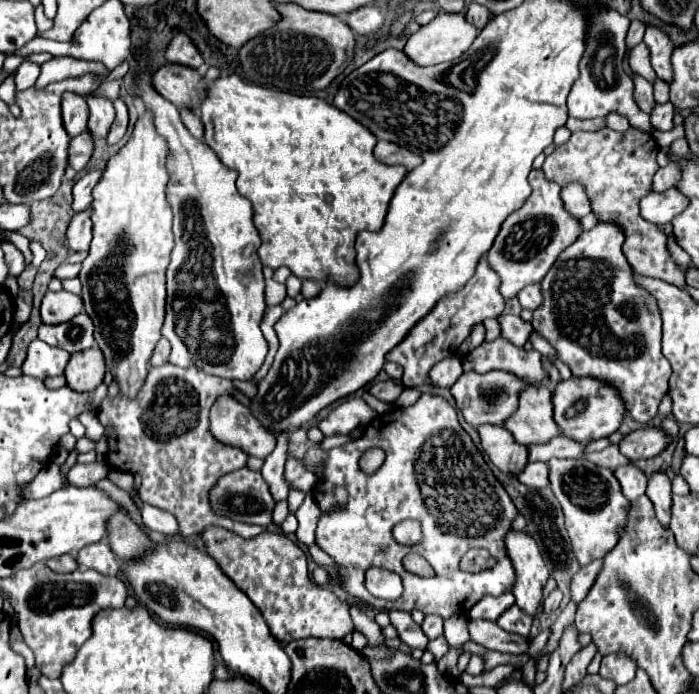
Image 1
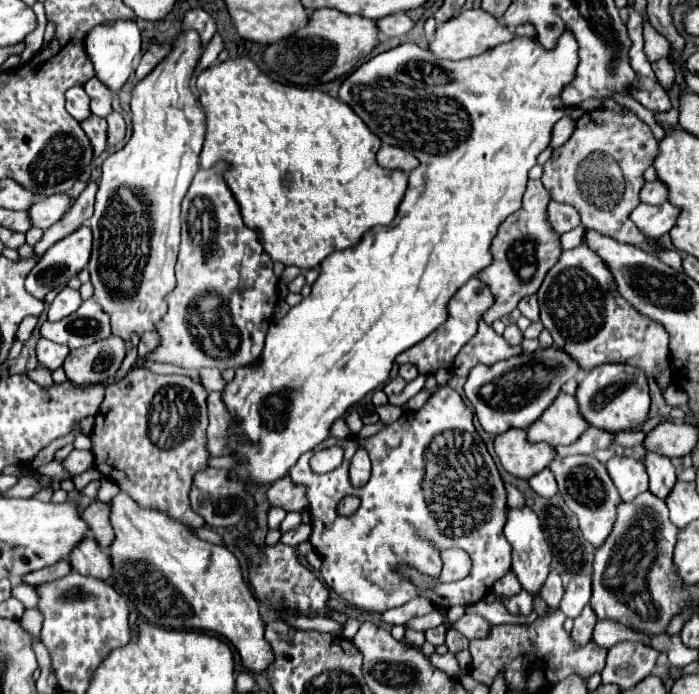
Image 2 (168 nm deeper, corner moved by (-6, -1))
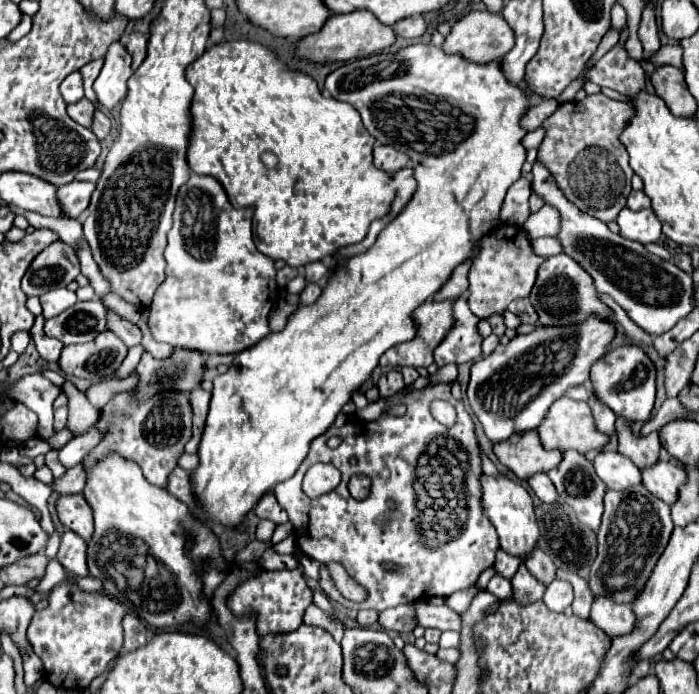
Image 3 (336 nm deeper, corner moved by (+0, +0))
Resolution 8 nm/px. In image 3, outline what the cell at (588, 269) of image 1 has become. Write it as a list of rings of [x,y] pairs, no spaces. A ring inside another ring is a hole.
[[[557,254],[547,258],[537,272],[537,282],[531,290],[531,304],[539,314],[539,324],[543,326],[567,326],[571,322],[579,322],[581,318],[587,318],[589,314],[601,314],[601,318],[613,318],[613,312],[599,302],[597,290],[593,286],[593,280],[573,258],[567,254]]]

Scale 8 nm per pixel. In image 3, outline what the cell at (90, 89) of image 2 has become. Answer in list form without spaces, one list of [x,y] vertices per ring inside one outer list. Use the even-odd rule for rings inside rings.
[[[97,58],[97,60],[91,60],[91,62],[87,62],[87,64],[81,68],[83,82],[85,82],[85,98],[89,98],[91,102],[97,102],[97,98],[95,98],[95,92],[93,92],[93,82],[95,82],[95,78],[99,76],[99,72],[101,72],[101,66],[103,66],[103,58]]]

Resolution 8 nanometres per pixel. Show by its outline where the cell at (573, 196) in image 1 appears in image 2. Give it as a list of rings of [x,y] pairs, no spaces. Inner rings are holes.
[[[551,201],[549,203],[549,219],[551,225],[555,227],[555,231],[567,233],[571,229],[575,229],[577,225],[581,225],[581,215],[575,207],[559,203],[559,201]]]

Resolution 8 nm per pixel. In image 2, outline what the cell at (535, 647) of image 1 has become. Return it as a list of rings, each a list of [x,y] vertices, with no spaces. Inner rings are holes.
[[[577,575],[569,581],[559,609],[567,618],[575,619],[591,599],[591,575]]]

